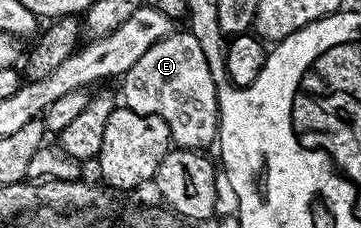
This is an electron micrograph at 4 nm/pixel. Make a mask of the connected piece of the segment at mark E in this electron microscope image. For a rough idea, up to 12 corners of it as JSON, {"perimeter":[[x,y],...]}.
{"perimeter":[[189,30],[154,43],[121,100],[176,147],[216,143],[219,96]]}

